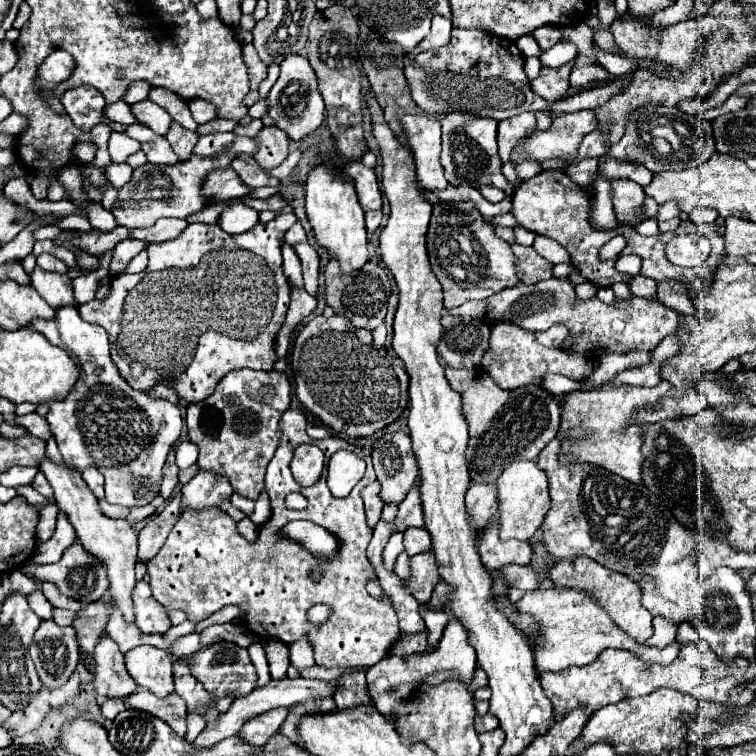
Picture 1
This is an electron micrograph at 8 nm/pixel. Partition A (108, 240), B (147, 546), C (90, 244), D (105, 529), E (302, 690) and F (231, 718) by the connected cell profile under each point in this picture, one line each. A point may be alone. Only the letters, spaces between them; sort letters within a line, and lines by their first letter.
A C
B
D
E F

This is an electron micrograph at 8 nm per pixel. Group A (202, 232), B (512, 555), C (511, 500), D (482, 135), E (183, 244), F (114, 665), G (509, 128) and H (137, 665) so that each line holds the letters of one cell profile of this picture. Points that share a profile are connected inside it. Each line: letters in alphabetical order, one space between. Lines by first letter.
A E
B
C
D
F
G
H

